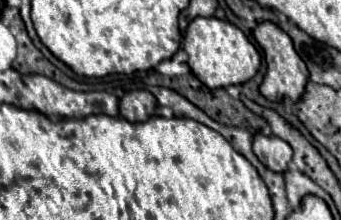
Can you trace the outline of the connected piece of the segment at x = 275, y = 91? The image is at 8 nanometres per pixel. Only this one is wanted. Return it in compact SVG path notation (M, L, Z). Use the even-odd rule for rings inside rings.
M260 21L254 27L252 35L258 41L258 45L262 47L266 63L268 63L268 71L266 71L266 77L264 77L264 81L260 85L260 93L270 101L286 99L286 97L298 99L302 95L302 91L304 91L306 81L308 81L308 69L306 69L306 63L300 59L300 55L294 51L292 39L272 21Z

